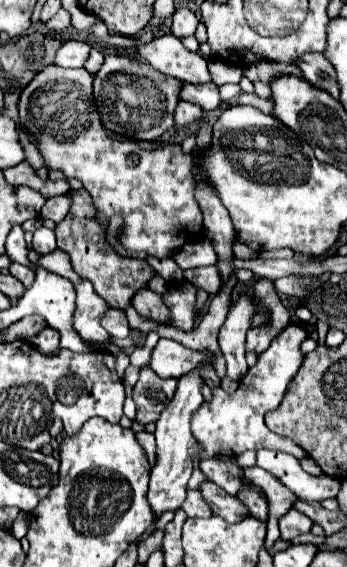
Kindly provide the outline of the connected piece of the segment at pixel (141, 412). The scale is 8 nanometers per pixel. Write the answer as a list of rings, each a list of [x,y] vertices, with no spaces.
[[[143,368],[139,374],[137,384],[133,386],[133,400],[137,404],[137,422],[139,424],[149,424],[157,422],[163,408],[173,398],[173,392],[177,388],[175,378],[157,378],[149,368]]]

